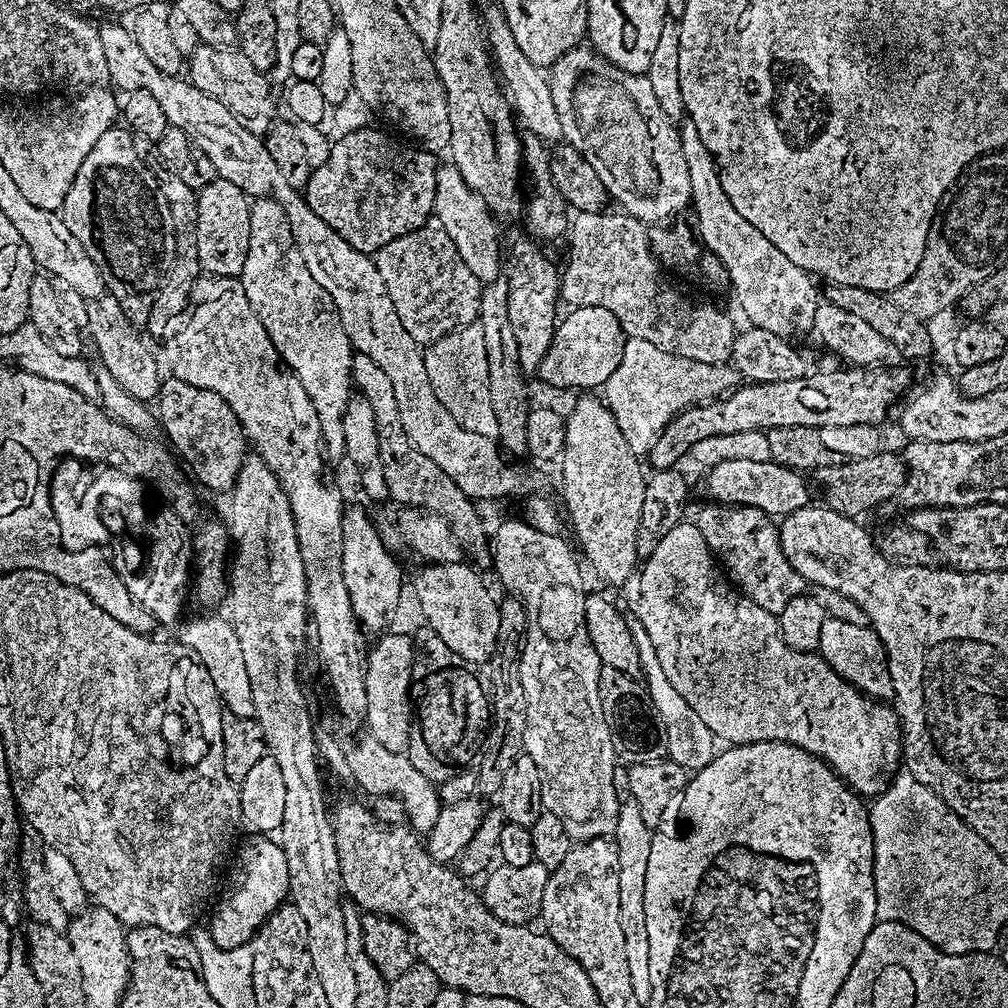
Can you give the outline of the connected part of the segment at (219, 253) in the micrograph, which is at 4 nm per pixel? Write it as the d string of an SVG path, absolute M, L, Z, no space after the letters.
M217 178L210 180L209 184L194 196L194 256L198 264L200 260L201 266L208 271L205 273L216 278L230 278L235 273L237 255L241 249L242 188Z

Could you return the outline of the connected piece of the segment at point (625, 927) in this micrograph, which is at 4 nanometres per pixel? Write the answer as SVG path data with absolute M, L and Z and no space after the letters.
M631 802L620 805L620 817L614 837L614 847L618 858L618 918L622 918L622 934L626 938L626 962L630 966L630 982L634 982L634 990L641 994L652 991L650 982L650 938L646 938L646 910L644 909L644 895L646 894L646 866L650 863L650 846L653 833L642 822L642 814L638 806Z

